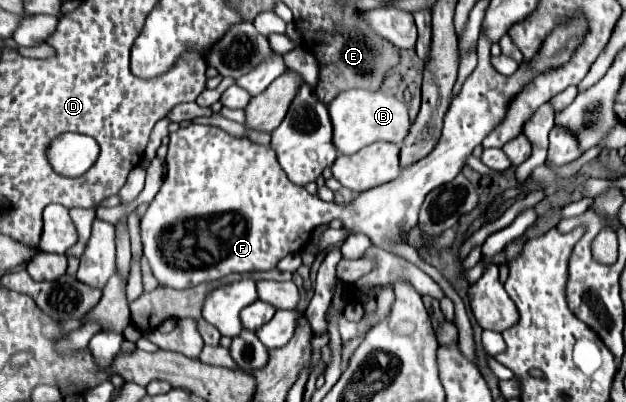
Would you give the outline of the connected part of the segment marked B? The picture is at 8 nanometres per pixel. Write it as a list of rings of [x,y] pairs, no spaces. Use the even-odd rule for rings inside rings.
[[[345,90],[327,108],[333,122],[333,142],[339,154],[353,154],[377,140],[401,146],[411,128],[407,104],[383,90]]]

